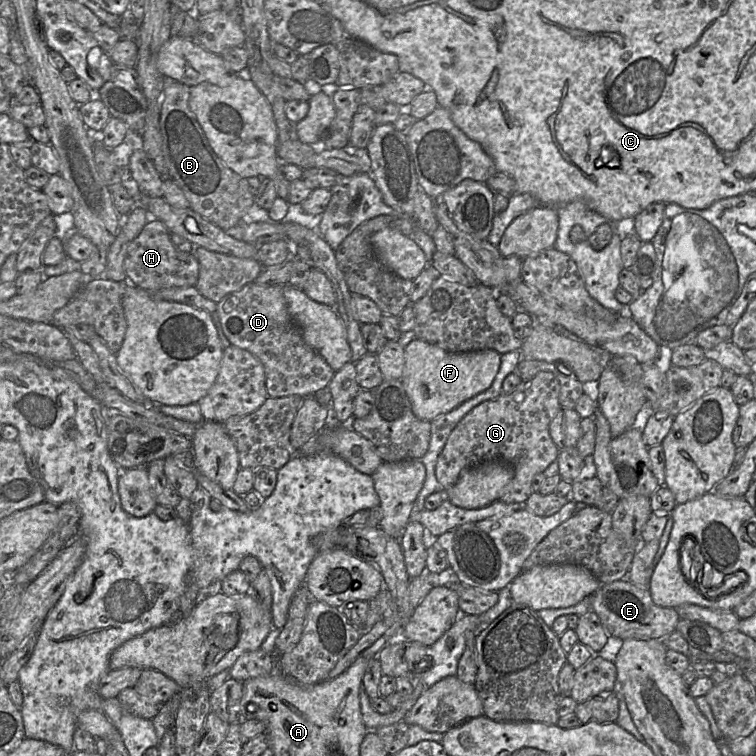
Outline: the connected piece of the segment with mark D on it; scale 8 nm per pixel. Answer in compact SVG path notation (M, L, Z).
M248 283L217 302L216 311L231 345L247 350L263 364L268 397L298 395L306 398L327 388L335 371L317 351L305 343L301 329L288 312L283 286Z

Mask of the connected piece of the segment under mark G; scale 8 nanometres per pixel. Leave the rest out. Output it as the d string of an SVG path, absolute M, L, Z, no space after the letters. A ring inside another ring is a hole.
M541 371L531 380L521 381L510 394L484 401L468 412L453 429L438 456L435 474L444 491L452 487L469 467L490 460L503 460L514 468L509 489L499 501L524 504L533 493L533 477L543 473L559 455L549 425L559 410L560 384L555 375Z

